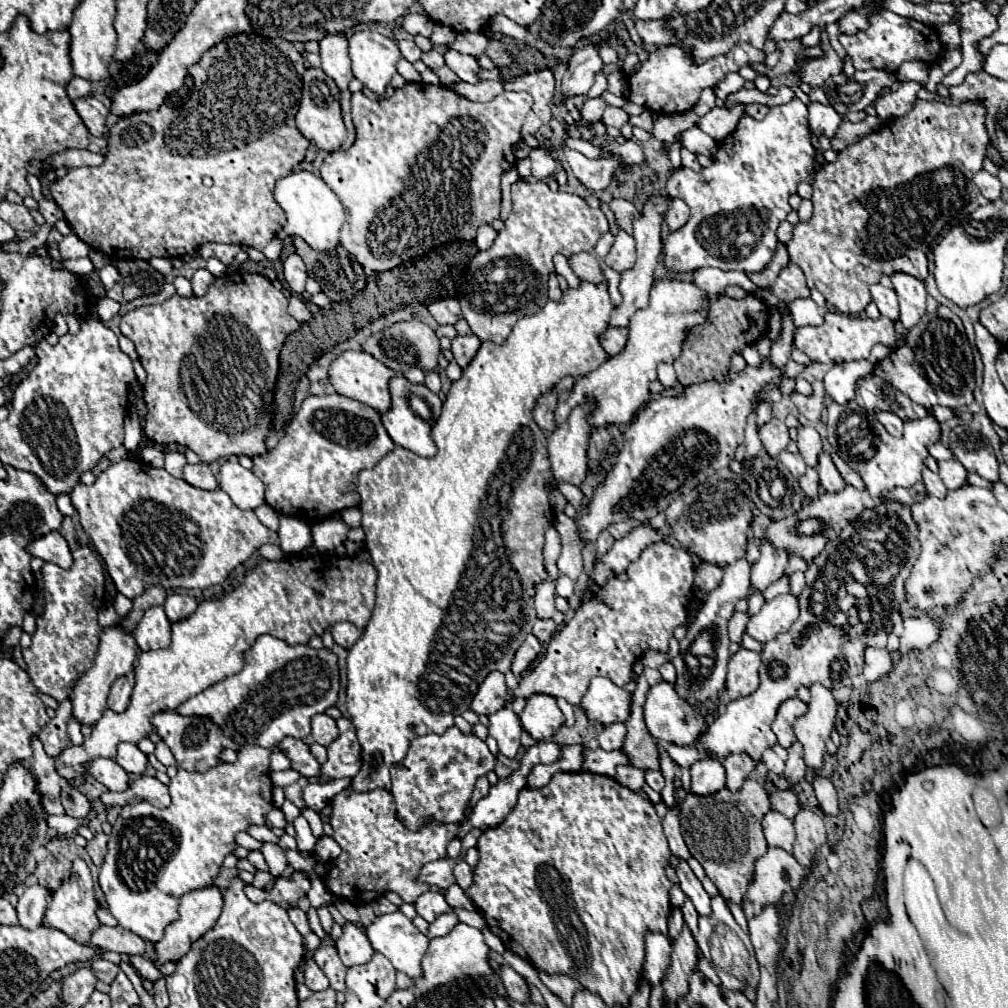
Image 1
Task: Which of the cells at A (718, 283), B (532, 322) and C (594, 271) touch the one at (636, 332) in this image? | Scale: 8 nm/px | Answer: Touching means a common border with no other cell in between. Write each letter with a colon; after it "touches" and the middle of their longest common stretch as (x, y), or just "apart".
A: touches (701, 289)
B: touches (594, 369)
C: apart

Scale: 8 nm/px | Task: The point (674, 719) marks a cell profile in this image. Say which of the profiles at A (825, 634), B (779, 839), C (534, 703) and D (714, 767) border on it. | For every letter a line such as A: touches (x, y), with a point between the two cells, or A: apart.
A: touches (710, 724)
B: apart
C: apart
D: apart

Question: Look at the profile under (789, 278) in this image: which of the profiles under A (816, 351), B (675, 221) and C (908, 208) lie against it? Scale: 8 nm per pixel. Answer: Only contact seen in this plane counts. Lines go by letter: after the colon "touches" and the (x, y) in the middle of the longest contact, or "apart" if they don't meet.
A: apart
B: apart
C: touches (803, 273)

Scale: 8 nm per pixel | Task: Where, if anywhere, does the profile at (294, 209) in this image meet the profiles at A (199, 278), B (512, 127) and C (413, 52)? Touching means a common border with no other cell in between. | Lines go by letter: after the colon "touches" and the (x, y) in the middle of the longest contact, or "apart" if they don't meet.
A: apart
B: touches (341, 203)
C: apart

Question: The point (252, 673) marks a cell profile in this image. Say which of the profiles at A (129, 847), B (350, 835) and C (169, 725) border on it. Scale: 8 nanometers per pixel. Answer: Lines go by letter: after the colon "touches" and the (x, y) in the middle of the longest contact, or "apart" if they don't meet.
A: touches (261, 745)
B: apart
C: touches (214, 722)

